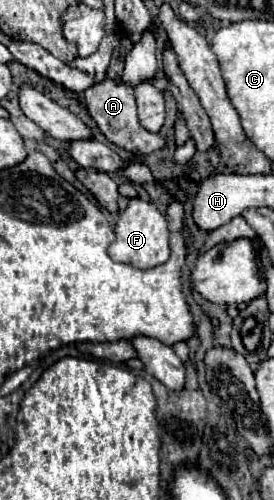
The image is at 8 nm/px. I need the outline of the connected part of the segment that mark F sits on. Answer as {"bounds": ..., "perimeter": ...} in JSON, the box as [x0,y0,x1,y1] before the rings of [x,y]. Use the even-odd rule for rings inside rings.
{"bounds":[108,199,170,269],"perimeter":[[[130,199],[128,207],[120,213],[120,219],[116,223],[116,241],[108,247],[108,255],[114,261],[130,263],[138,269],[150,269],[160,263],[166,263],[170,257],[168,249],[168,221],[158,211],[156,205],[142,201],[142,199]]]}

